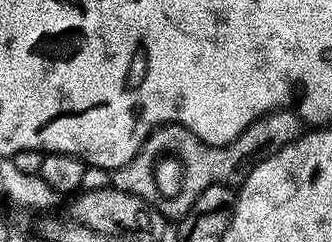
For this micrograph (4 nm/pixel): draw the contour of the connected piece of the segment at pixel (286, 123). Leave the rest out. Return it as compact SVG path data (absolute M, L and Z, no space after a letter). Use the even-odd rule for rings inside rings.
M294 108L275 109L272 113L257 118L228 145L205 143L201 139L197 139L197 135L193 135L193 131L180 125L161 125L156 128L155 132L147 136L147 142L139 148L137 155L133 155L133 159L129 163L114 170L113 185L114 188L125 191L127 194L145 199L153 207L157 207L157 211L161 211L164 217L178 219L187 214L189 207L193 207L193 203L197 203L197 195L201 195L201 191L205 191L205 187L214 185L238 187L242 185L246 177L253 171L253 167L257 167L257 163L269 159L269 155L281 151L281 147L296 141L304 131L305 122ZM169 156L178 160L183 168L180 190L177 195L172 197L161 193L154 174L155 165L164 157Z

